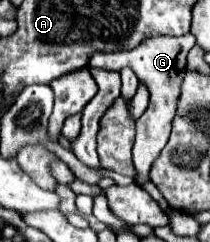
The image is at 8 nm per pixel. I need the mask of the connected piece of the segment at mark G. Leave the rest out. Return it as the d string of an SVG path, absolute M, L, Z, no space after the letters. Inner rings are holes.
M182 35L182 37L152 37L144 39L138 47L130 51L112 51L112 53L94 53L90 55L90 67L104 67L112 71L120 71L122 67L132 67L134 73L142 83L146 83L150 91L150 105L144 111L144 115L136 121L136 141L132 147L134 155L134 167L138 171L136 183L148 181L148 171L152 163L158 159L160 151L168 143L170 135L170 123L174 119L176 111L176 101L180 95L180 83L182 83L182 73L186 65L186 55L194 47L194 35Z

